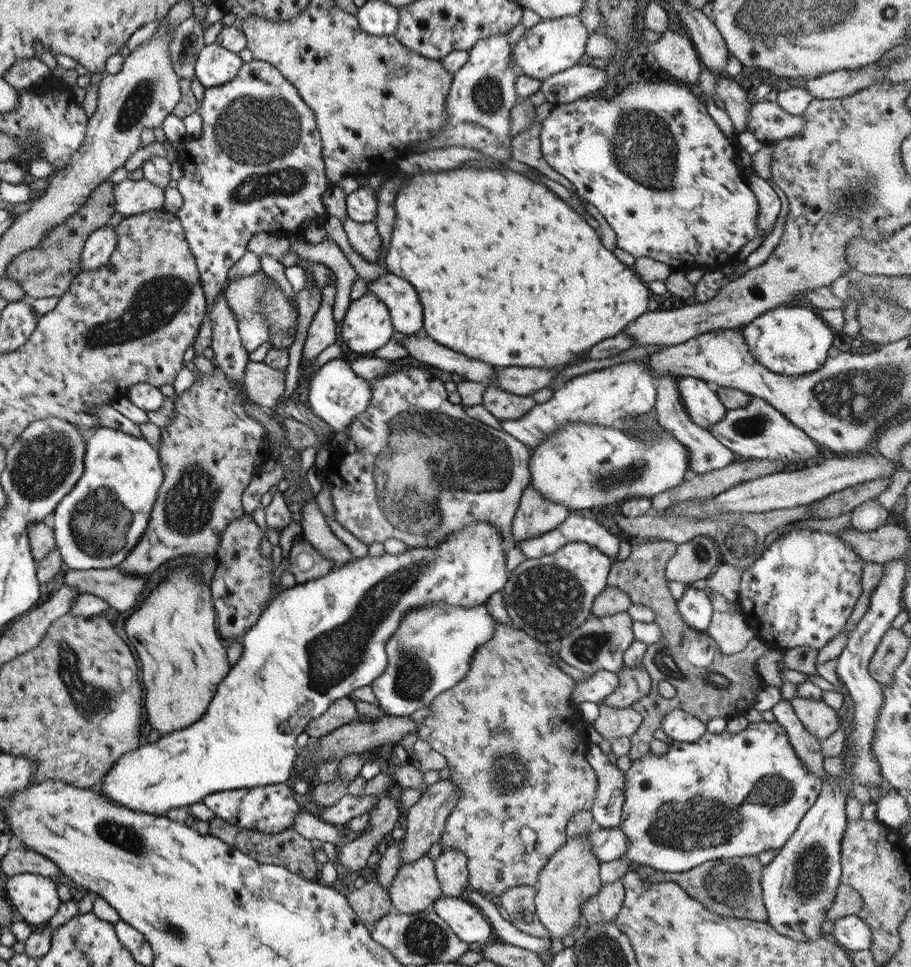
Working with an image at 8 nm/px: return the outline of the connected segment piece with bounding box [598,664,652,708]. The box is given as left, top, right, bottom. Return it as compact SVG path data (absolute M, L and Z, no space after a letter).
M624 664L618 674L618 688L612 694L605 696L598 705L601 703L612 708L626 708L649 693L652 679L643 665L627 667Z

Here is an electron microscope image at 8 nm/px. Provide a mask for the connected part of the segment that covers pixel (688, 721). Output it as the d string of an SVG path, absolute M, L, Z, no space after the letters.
M674 709L664 717L661 728L671 741L694 743L707 732L706 725L694 714Z

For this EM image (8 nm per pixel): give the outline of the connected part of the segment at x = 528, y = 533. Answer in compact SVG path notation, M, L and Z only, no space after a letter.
M527 486L512 522L513 540L516 545L519 546L520 541L540 536L563 524L572 514L566 507L549 501L542 494L538 494L536 488Z

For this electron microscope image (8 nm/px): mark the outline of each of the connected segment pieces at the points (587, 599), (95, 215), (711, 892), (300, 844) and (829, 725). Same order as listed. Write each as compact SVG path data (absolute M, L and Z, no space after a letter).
M584 541L565 544L556 552L521 562L501 590L504 608L514 627L541 643L559 643L592 615L595 599L607 586L614 560Z
M112 181L101 182L71 217L51 228L51 231L32 250L20 252L8 263L6 277L17 280L26 295L32 298L60 297L72 284L81 266L82 248L95 230L107 224L116 210Z
M750 854L737 858L716 858L679 873L664 872L642 865L637 873L645 881L672 881L679 884L692 898L720 916L766 923L768 913L761 887L763 867L758 855Z
M212 816L208 820L209 834L223 840L226 844L232 845L243 853L250 855L254 860L264 864L280 865L281 867L298 873L305 879L314 881L320 876L320 865L315 860L311 840L306 839L294 829L286 829L277 833L260 833L254 829L242 828L230 824L221 818Z
M796 696L789 701L805 729L820 742L830 738L830 735L839 729L840 721L837 711L824 703L823 700Z

